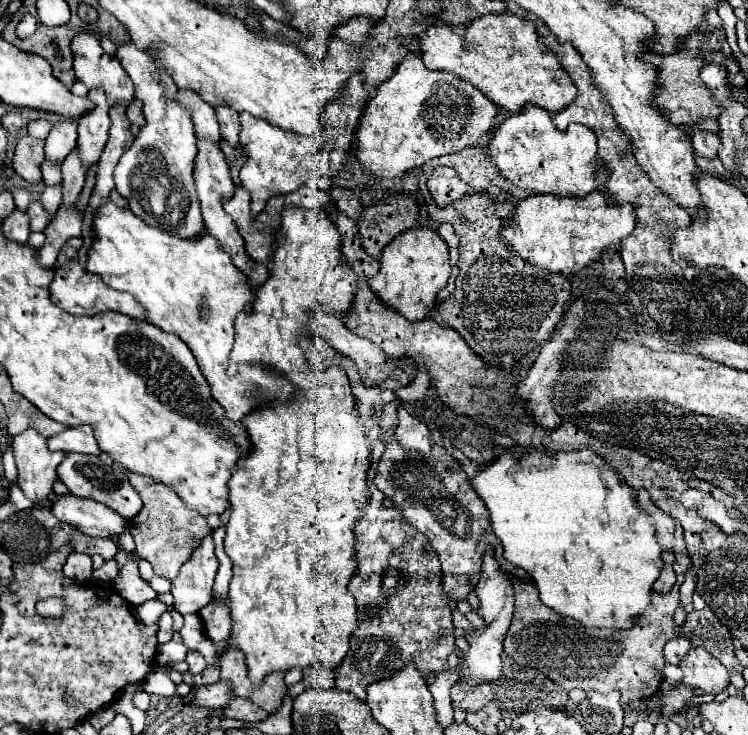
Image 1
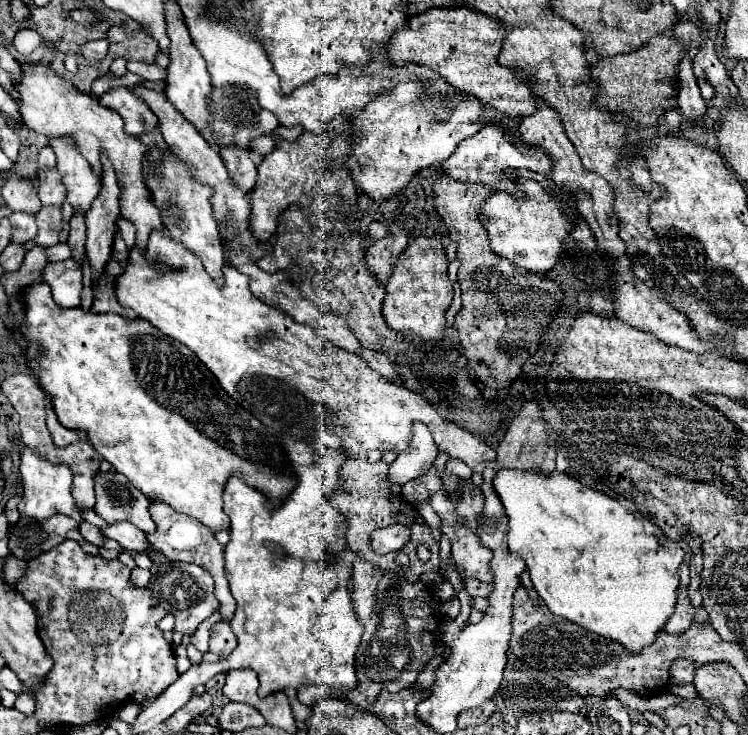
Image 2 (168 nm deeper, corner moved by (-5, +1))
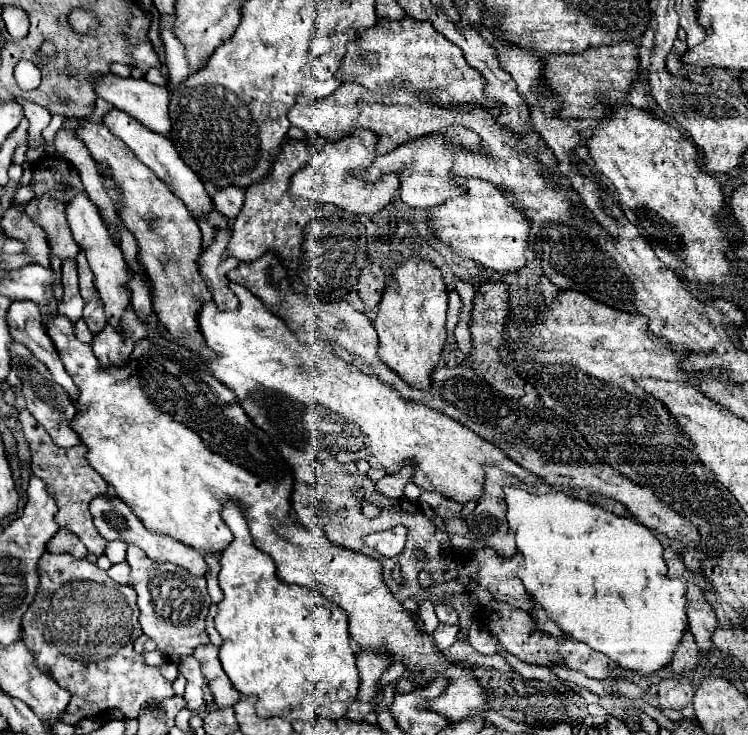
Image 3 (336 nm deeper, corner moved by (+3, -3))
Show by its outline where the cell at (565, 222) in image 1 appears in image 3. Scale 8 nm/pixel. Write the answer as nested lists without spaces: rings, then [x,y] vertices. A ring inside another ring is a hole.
[[[465,178],[463,186],[467,190],[463,196],[447,200],[431,210],[429,224],[433,228],[435,238],[445,244],[449,242],[449,246],[461,258],[473,260],[485,268],[497,272],[517,272],[519,268],[523,268],[527,264],[527,234],[531,228],[523,210],[519,210],[517,204],[513,204],[513,200],[507,198],[493,184],[487,184],[477,178]]]

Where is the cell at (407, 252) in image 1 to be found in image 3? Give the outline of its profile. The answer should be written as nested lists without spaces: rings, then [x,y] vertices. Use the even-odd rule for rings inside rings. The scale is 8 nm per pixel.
[[[411,258],[405,266],[399,266],[385,290],[379,306],[377,320],[373,322],[379,334],[379,358],[393,372],[397,372],[411,388],[429,390],[431,374],[441,360],[441,350],[447,340],[445,332],[447,314],[447,290],[441,280],[441,272],[421,258]]]

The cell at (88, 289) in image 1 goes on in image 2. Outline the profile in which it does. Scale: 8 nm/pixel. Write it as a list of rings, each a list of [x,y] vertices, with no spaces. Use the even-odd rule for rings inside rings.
[[[75,258],[63,262],[49,262],[43,270],[43,280],[51,286],[53,300],[61,308],[81,306],[83,292],[83,272],[81,264]]]

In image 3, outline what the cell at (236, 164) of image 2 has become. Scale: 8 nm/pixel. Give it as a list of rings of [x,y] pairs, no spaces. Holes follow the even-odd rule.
[[[229,186],[229,188],[223,188],[223,190],[213,194],[213,206],[229,222],[233,222],[235,216],[239,214],[239,208],[243,208],[243,198],[245,198],[245,190],[243,188]]]

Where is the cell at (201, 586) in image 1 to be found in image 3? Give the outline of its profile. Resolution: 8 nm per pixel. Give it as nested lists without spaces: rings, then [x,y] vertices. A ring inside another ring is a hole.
[[[129,544],[127,562],[131,566],[129,586],[137,592],[137,606],[139,606],[139,620],[143,634],[147,634],[167,658],[179,656],[185,658],[193,654],[193,650],[201,644],[209,642],[209,634],[205,630],[205,618],[209,612],[211,598],[207,594],[205,578],[189,574],[185,568],[175,564],[161,564],[151,558],[135,544]]]

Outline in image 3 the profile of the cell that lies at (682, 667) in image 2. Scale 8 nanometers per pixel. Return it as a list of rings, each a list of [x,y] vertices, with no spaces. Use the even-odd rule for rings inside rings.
[[[665,678],[659,684],[659,704],[661,708],[671,710],[683,710],[685,706],[691,706],[695,688],[681,684],[677,678]]]

